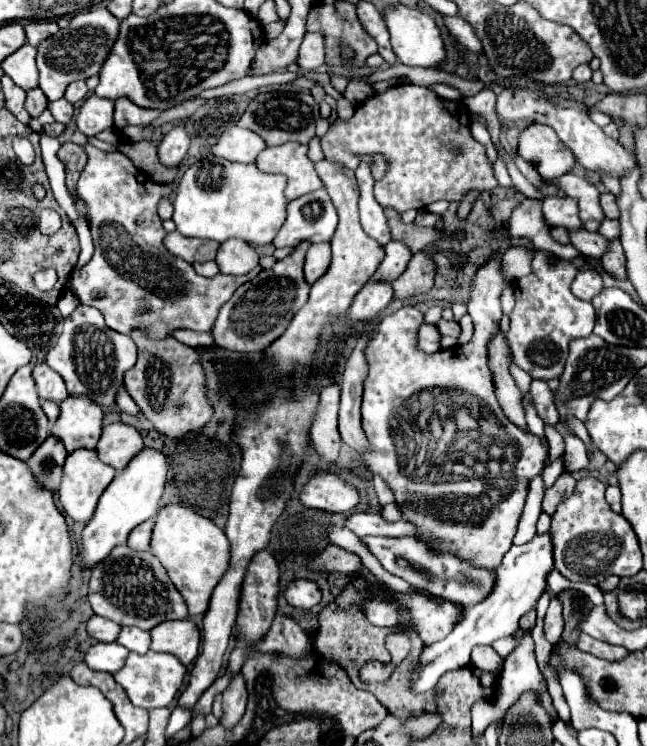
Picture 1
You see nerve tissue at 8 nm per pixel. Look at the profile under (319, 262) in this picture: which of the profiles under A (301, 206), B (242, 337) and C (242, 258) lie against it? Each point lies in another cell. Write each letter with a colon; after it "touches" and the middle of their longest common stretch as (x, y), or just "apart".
A: touches (320, 242)
B: touches (305, 253)
C: apart

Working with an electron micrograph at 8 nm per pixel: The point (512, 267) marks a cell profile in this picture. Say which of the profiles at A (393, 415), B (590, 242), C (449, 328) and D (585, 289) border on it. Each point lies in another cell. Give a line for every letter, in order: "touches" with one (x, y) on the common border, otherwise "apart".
A: touches (502, 267)
B: apart
C: apart
D: apart

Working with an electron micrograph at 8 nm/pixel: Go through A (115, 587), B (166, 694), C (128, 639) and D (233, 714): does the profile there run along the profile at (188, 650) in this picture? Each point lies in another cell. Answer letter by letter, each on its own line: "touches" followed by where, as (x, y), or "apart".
A: touches (169, 620)
B: touches (170, 653)
C: touches (150, 640)
D: apart

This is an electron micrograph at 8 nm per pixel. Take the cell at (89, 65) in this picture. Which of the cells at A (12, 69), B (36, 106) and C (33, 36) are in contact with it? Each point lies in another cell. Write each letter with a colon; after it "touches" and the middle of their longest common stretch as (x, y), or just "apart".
A: touches (37, 67)
B: touches (43, 93)
C: touches (47, 38)

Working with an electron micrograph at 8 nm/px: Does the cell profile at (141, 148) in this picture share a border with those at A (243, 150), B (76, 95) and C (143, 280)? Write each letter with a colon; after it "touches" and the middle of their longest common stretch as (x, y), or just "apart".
A: apart
B: apart
C: touches (141, 170)

